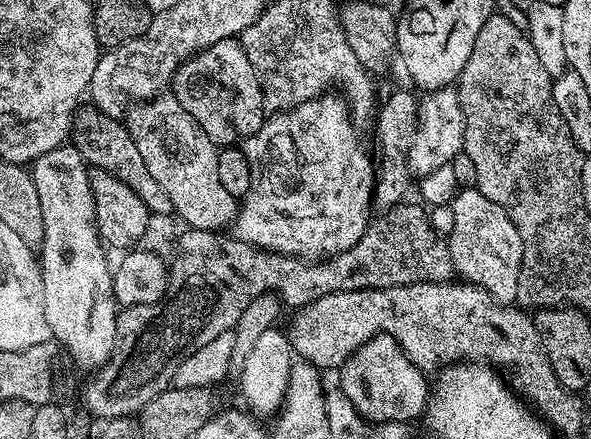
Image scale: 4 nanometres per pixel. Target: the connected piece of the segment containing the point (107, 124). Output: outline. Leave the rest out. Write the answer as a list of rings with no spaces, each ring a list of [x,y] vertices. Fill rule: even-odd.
[[[93,108],[79,109],[74,116],[72,144],[80,152],[80,156],[84,156],[87,166],[94,170],[108,172],[112,176],[116,176],[116,180],[124,180],[124,184],[128,184],[128,188],[132,188],[132,192],[136,192],[136,196],[140,196],[140,200],[144,200],[151,215],[158,216],[158,214],[166,213],[169,215],[171,213],[172,207],[168,196],[164,192],[164,188],[160,188],[160,184],[156,184],[152,172],[148,172],[144,159],[140,157],[140,152],[136,149],[136,140],[132,140],[125,121],[109,118],[104,112]]]

